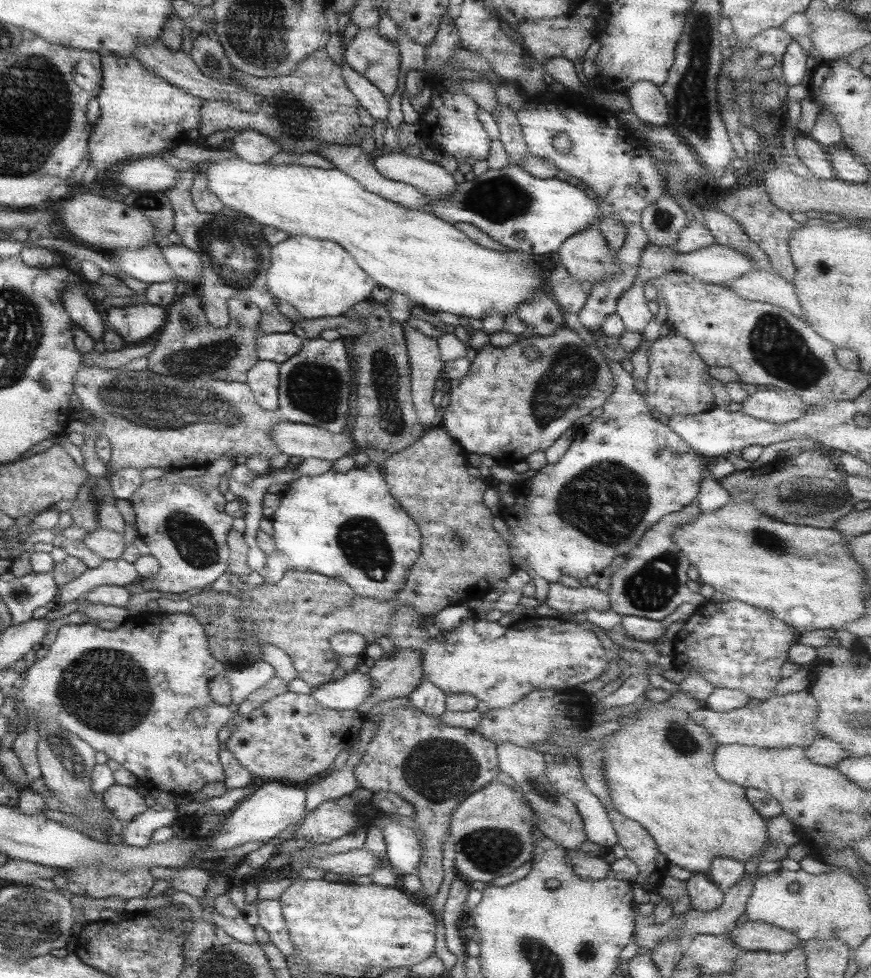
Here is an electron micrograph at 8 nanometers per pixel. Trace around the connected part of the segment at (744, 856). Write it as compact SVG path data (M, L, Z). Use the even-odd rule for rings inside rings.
M664 701L661 703L651 703L650 708L639 709L638 713L621 716L625 721L621 729L612 732L609 736L602 737L602 756L603 765L601 765L606 787L608 790L608 797L613 808L625 816L625 818L636 822L644 828L655 841L658 851L668 860L669 864L675 864L685 870L689 870L692 874L702 873L708 870L711 861L718 856L729 857L739 862L747 862L762 854L763 848L767 842L768 836L766 831L766 819L759 816L759 813L746 801L744 789L736 784L731 784L729 781L723 782L720 776L714 772L714 750L718 744L709 736L709 733L692 720L688 719L688 714L681 709L671 709Z

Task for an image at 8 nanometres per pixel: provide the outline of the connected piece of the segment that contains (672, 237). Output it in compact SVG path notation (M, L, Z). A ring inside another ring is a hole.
M667 192L657 197L640 212L640 228L645 231L649 244L655 246L671 247L677 242L679 231L689 222L683 211L675 200L672 200Z

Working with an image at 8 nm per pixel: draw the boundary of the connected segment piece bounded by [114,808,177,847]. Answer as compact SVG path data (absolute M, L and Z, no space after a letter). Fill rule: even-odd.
M147 808L145 812L122 825L121 833L118 834L118 838L114 839L132 847L145 846L149 842L153 830L170 826L175 818L177 818L176 811L173 809Z

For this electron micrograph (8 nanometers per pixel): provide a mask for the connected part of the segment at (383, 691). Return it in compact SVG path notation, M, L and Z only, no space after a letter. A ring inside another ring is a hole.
M397 649L390 653L388 657L375 659L373 666L371 666L369 672L367 672L369 678L374 682L374 690L372 690L369 698L363 702L359 708L356 708L355 711L364 716L368 708L371 708L371 706L377 704L377 702L408 695L423 677L421 657L422 652L419 649Z

